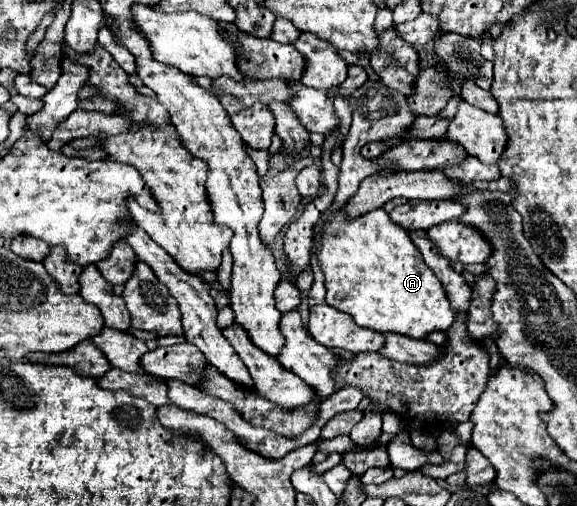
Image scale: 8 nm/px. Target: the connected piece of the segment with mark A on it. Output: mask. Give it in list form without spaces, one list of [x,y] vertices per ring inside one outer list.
[[[344,208],[334,210],[320,224],[318,236],[312,238],[318,264],[326,278],[326,302],[346,314],[350,314],[358,326],[376,332],[398,332],[410,338],[426,338],[428,332],[448,330],[454,322],[454,310],[446,298],[446,292],[434,272],[424,264],[420,250],[412,244],[408,232],[400,224],[392,222],[380,208],[362,216],[350,218]]]

